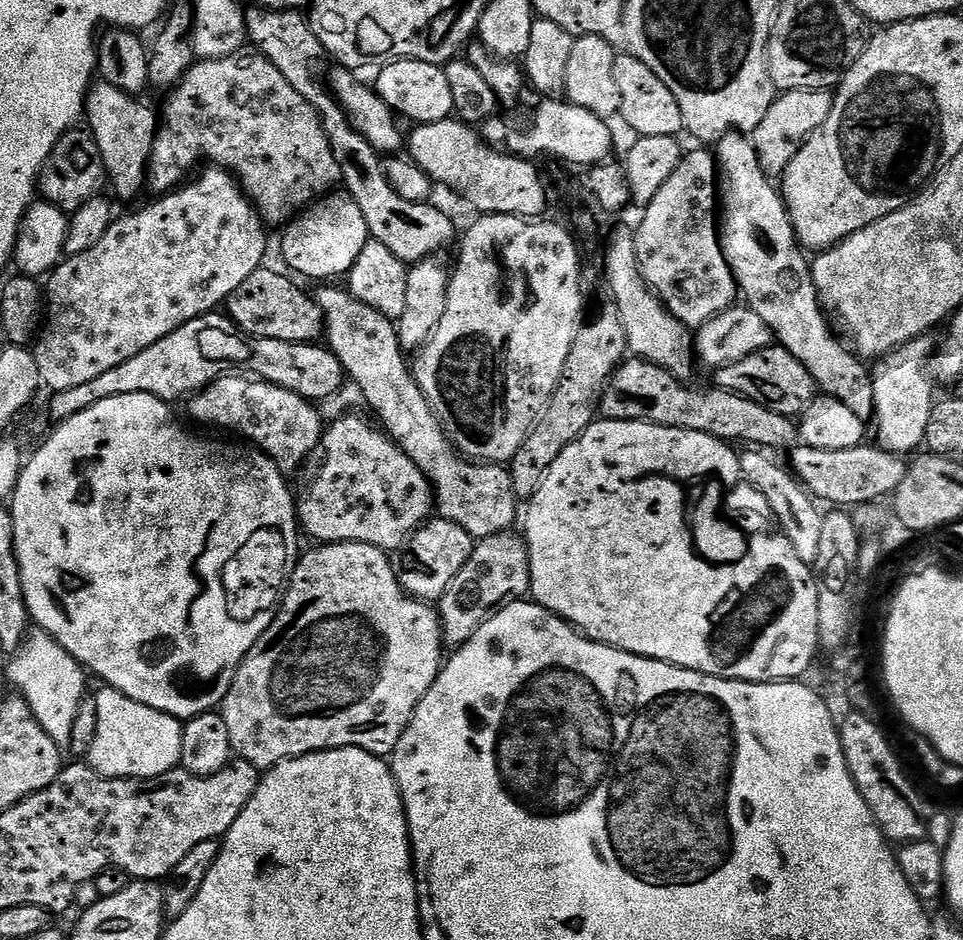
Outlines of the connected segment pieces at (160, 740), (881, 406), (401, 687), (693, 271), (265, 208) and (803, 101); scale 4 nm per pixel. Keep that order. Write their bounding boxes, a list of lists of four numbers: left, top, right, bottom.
[[86,686,184,780],[872,334,934,457],[218,544,442,770],[634,151,738,330],[146,55,341,226],[750,88,833,178]]

